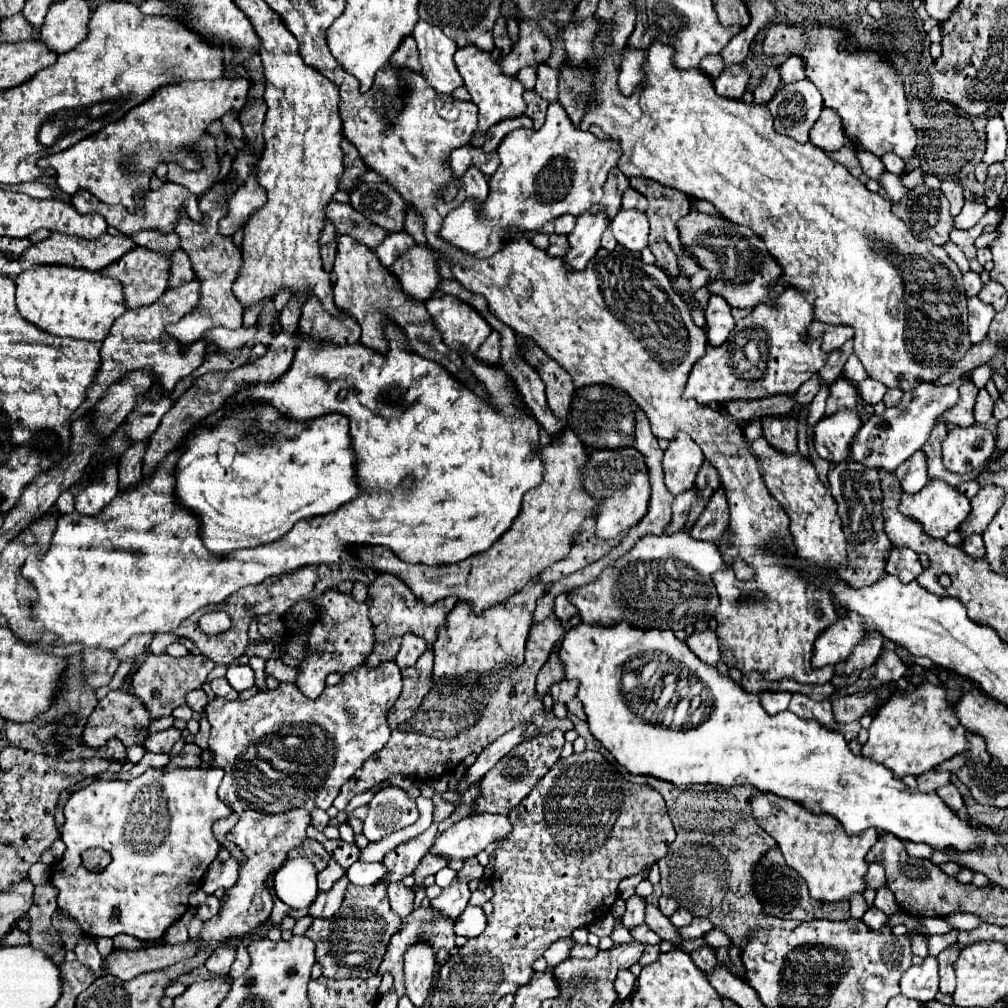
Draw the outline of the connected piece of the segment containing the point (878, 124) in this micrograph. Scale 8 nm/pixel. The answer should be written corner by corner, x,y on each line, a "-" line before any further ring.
808,22
806,30
800,28
796,30
786,24
774,24
770,26
764,38
764,52
768,56
774,54
802,56
808,68
806,78
814,82
814,86
820,90
824,106
838,112
846,136
856,138
860,150
868,150
876,156
894,152
904,160
906,166
910,166
916,150
916,130
908,120
902,76
878,52
862,52
860,48
848,54
842,52
838,44
844,36
846,30
840,30
836,24
812,26

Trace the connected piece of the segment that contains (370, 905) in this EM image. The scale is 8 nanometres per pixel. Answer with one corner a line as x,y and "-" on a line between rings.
350,884
340,910
332,918
314,920
306,936
316,942
316,962
326,978
366,978
376,974
386,952
390,936
398,930
400,918
390,910
386,898
386,884
356,886

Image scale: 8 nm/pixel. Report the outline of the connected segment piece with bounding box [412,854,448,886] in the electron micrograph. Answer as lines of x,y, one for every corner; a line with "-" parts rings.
426,854
422,860
420,860
420,864
416,866
416,870
414,870
414,880
416,880
416,886
422,886
422,882
424,882
424,878
428,876
428,874
436,874
440,868
444,868
448,864
448,860
444,860
444,858
438,858
438,856
432,856
432,854

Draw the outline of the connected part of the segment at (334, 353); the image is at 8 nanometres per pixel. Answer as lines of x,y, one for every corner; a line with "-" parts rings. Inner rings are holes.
384,318
384,338
388,338
388,352
380,354
368,346
364,346
362,342
356,342
352,346
332,346
332,342
324,342
324,346
312,346
312,342
300,342
294,362
288,370
288,374
284,374
278,382
274,384
260,384
260,386
250,386
246,390
240,390
232,402
244,402
244,398
248,400
268,400
270,404
274,404
282,414
288,414
294,420
312,420
318,418
322,414
328,412
342,412
350,418
350,436
352,436
352,446
356,450
356,476
360,480
362,486
362,496
358,496
356,500
340,506
340,510
332,512
332,514
324,514
318,518
310,518
310,520
302,520
298,522
288,534
284,534
282,538
278,538
276,542
268,544
268,546
258,546
252,550
238,550
238,552
230,553
212,553
204,548
204,544
200,542
198,536
198,522
192,514
188,514
188,510
184,510
182,506
178,506
172,498
172,488
174,488
174,466
176,466
176,452
172,452
168,458
164,458
164,462
160,462
160,468
156,468
156,472
144,482
136,484
134,488
130,488
128,492
120,492
118,498
114,498
98,516
88,518
82,514
62,514
58,518
58,526
56,532
50,540
48,550
42,554
32,554
28,556
28,560
22,566
22,574
34,584
38,598
32,600
30,606
30,616
34,620
40,620
44,624
44,632
48,636
56,636
56,642
48,642
48,644
56,644
56,646
70,646
70,644
82,644
86,648
100,648
100,650
108,650
114,652
118,646
124,646
132,636
136,634
156,634
156,632
172,632
180,626
182,620
186,620
188,616
192,616
196,610
208,606
208,604
218,604
224,602
230,594
234,594
236,590
240,590
242,586
248,584
260,584
270,576
280,576
280,574
288,574
300,566
310,566
310,564
322,564
322,562
340,562
340,560
350,560
348,554
348,546
384,546
390,548
400,560
404,562
422,562
422,564
450,564
450,562
460,562
472,554
484,552
488,550
496,538
500,538
500,534
504,534
504,530
508,530
508,526
512,526
516,514
520,514
520,506
522,506
522,498
524,494
534,488
536,484
542,482
544,478
544,460
542,460
542,444
540,444
540,424
538,420
528,414
522,394
518,392
518,386
514,382
514,378
504,372
500,366
488,366
488,364
480,364
480,360
470,354
464,352
464,364
467,369
471,369
473,375
480,384
486,388
490,398
478,396
474,394
474,390
470,390
466,384
462,384
458,378
454,378
444,366
440,366
438,362
432,362
428,358
416,358
416,354
408,354
408,350
404,350
404,334
400,334
400,326
392,326
390,318
-
400,390
398,396
394,396
392,392
-
406,474
412,474
416,478
416,484
410,490
404,490
400,486
402,478

